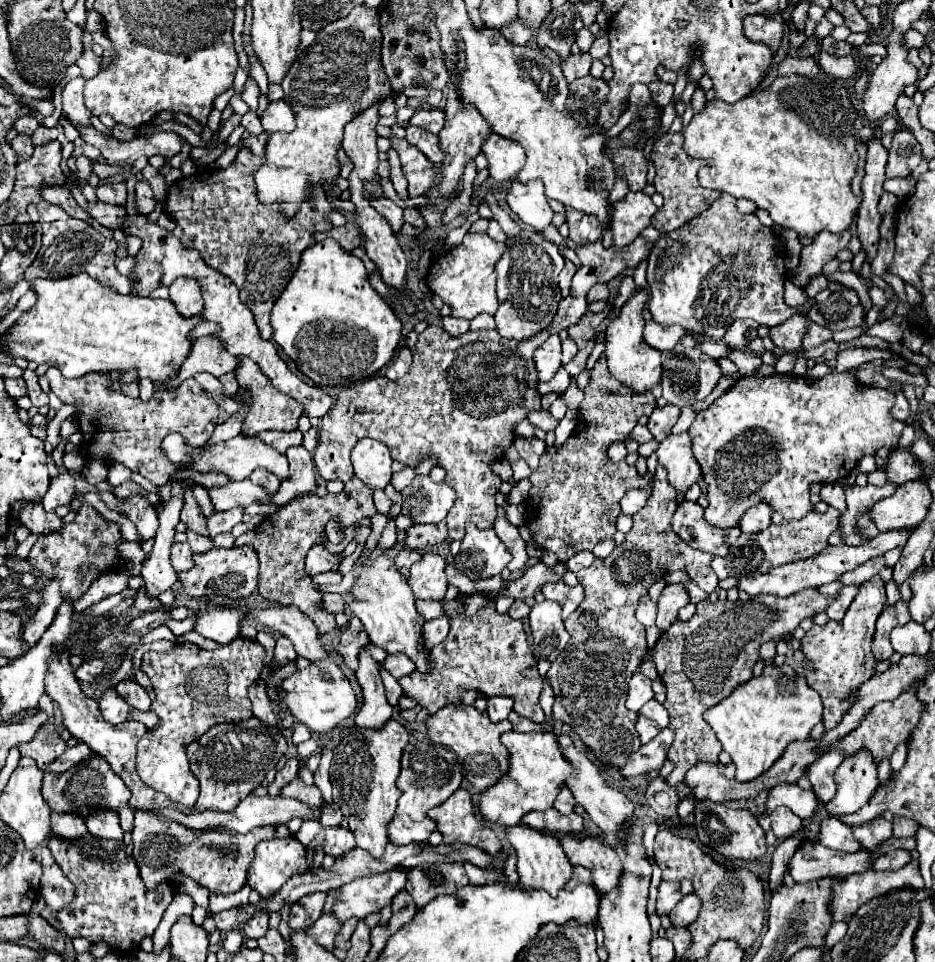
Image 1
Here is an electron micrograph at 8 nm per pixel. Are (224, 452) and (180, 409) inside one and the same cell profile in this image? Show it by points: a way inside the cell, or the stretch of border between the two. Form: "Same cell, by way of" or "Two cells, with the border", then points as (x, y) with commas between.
Two cells, with the border (161, 446), (162, 440), (166, 437), (167, 433), (179, 432), (182, 433), (185, 441), (190, 443), (190, 446), (204, 447)

